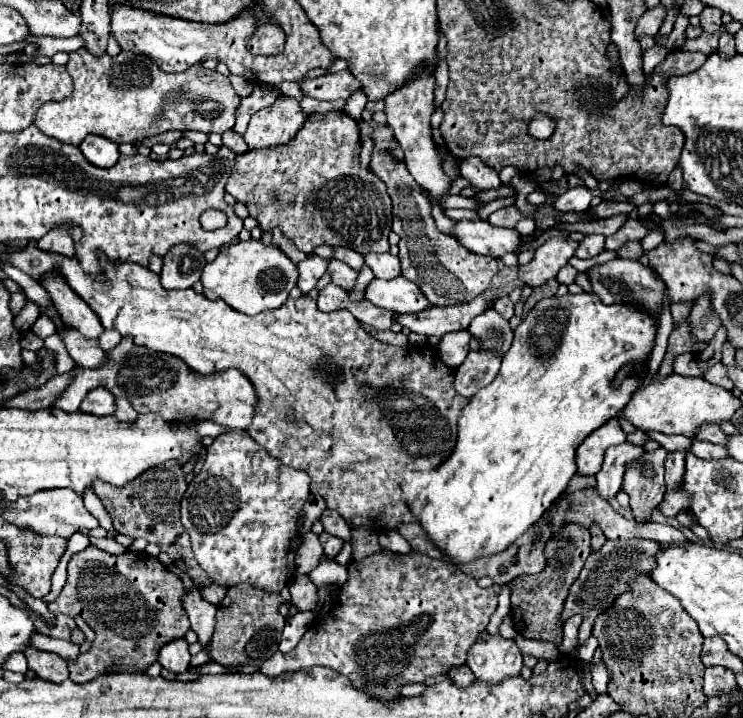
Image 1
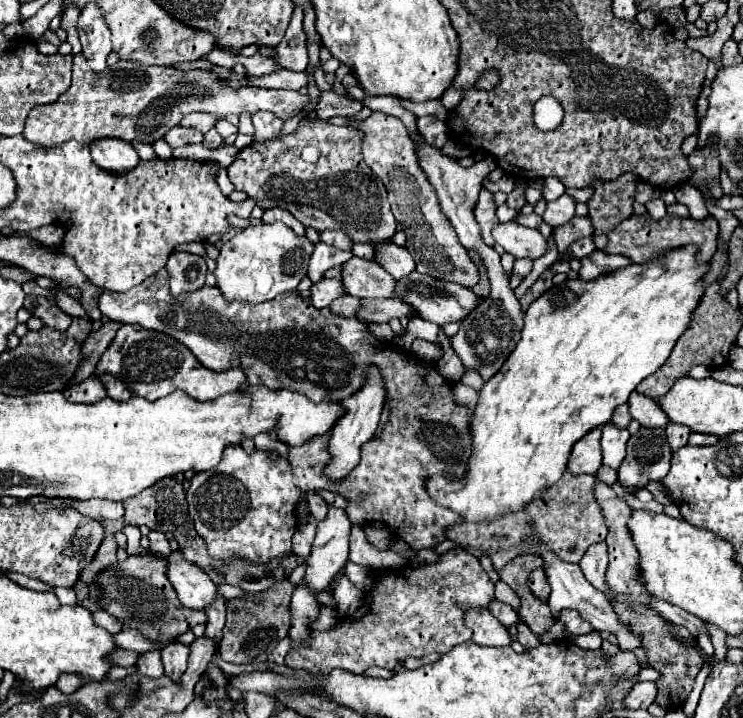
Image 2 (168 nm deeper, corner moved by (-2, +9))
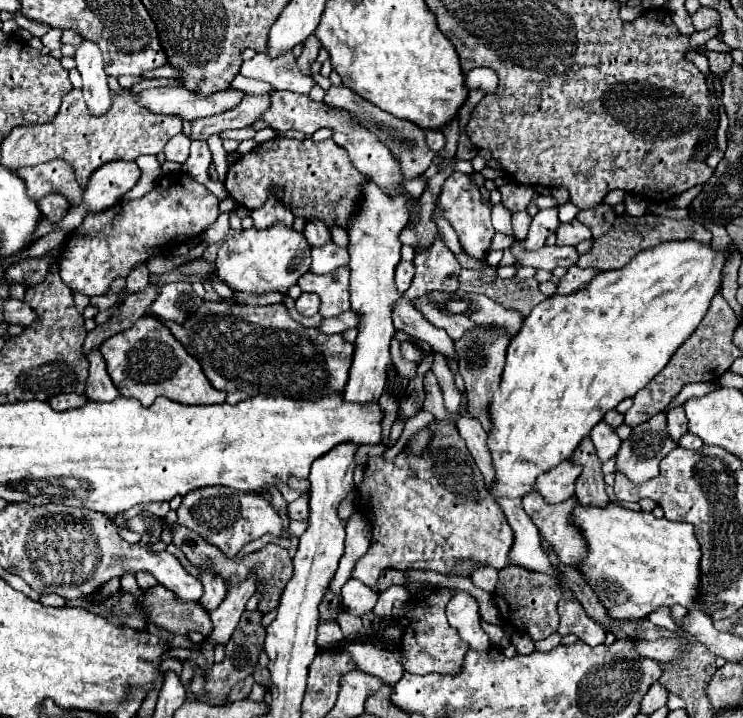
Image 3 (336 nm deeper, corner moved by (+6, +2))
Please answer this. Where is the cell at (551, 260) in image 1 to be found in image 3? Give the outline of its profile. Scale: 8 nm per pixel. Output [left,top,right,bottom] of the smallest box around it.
[556,219,592,245]

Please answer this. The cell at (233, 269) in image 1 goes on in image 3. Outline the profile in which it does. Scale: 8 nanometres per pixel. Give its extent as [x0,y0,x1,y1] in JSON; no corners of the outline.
[216,223,310,293]

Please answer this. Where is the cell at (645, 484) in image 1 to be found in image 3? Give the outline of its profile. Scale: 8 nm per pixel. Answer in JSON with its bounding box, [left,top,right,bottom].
[616,413,676,483]

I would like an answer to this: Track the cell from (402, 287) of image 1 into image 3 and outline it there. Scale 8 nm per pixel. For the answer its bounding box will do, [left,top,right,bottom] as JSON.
[414,291,524,339]

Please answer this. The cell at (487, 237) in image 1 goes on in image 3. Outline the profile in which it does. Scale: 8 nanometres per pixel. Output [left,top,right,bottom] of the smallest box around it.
[510,239,578,271]

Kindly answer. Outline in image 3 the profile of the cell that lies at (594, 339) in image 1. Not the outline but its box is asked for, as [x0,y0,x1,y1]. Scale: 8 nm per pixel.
[486,241,724,497]

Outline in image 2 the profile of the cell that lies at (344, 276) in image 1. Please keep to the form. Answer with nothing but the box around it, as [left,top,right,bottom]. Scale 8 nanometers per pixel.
[342,258,398,298]

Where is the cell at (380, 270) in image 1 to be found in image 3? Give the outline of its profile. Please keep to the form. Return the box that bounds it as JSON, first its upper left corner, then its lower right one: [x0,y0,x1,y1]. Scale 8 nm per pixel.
[394,261,414,293]

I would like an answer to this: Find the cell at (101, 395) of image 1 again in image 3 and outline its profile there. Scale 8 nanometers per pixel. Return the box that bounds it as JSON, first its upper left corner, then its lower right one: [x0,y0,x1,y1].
[48,393,88,411]

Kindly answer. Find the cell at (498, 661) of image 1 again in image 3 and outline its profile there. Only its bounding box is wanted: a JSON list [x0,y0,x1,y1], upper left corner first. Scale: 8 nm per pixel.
[446,591,490,651]

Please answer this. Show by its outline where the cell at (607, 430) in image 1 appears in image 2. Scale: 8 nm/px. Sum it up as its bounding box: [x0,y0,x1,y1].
[568,428,602,474]

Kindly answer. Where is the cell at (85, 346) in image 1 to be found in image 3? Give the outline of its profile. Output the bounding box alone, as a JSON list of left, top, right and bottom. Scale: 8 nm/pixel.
[6,299,38,327]

